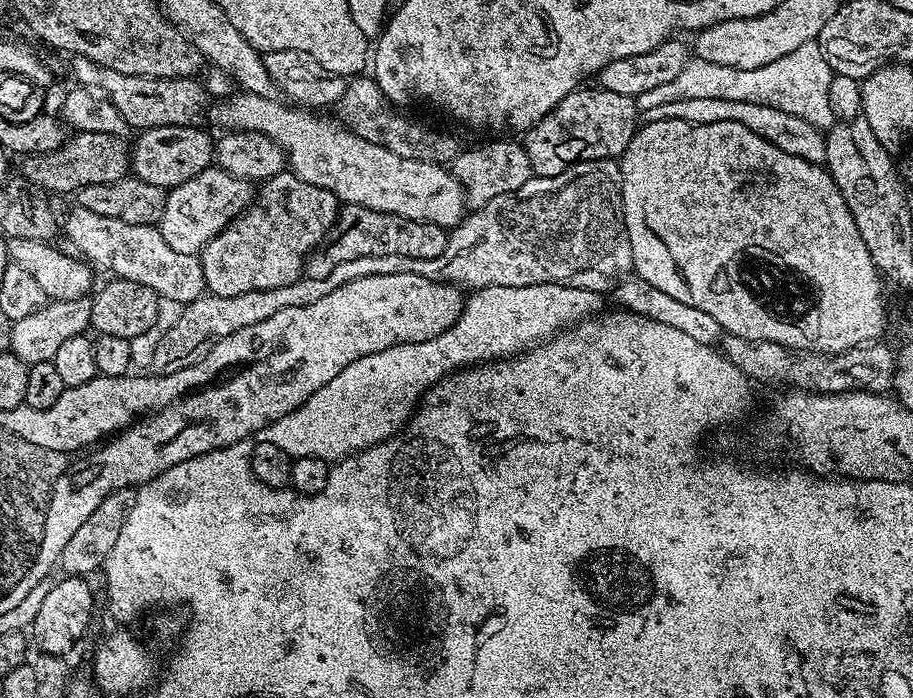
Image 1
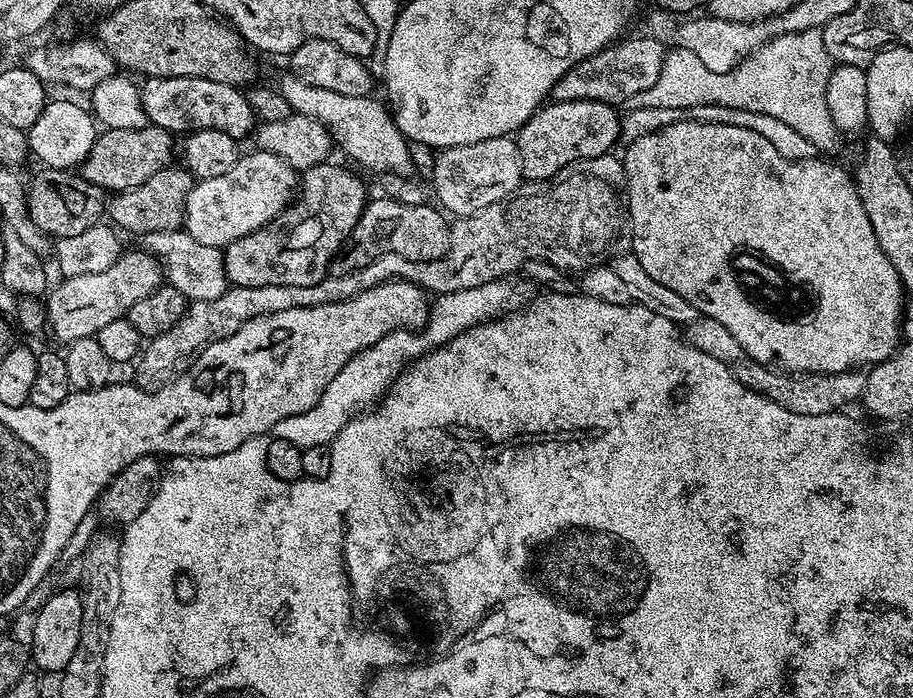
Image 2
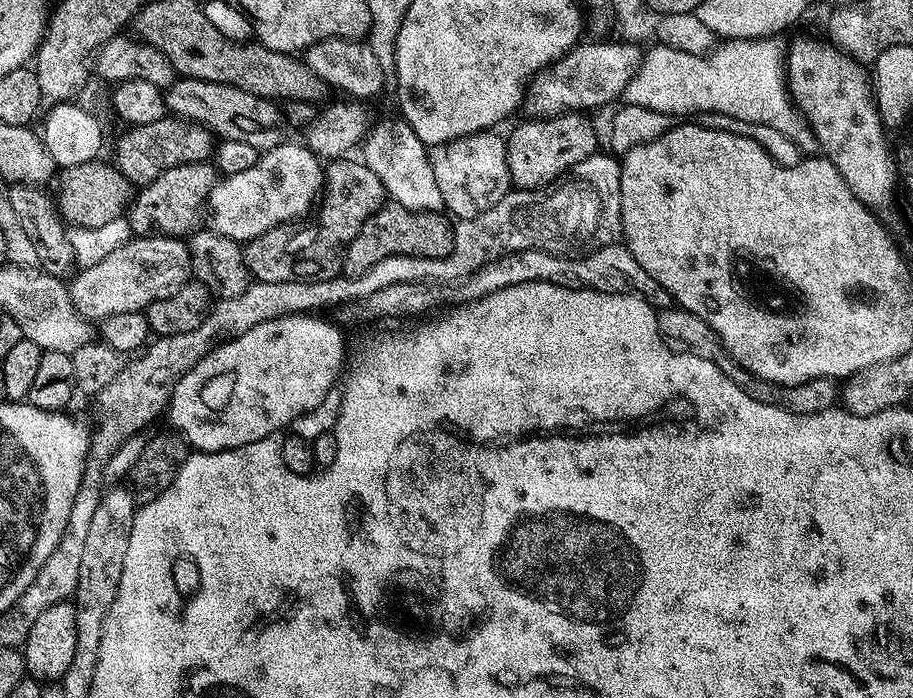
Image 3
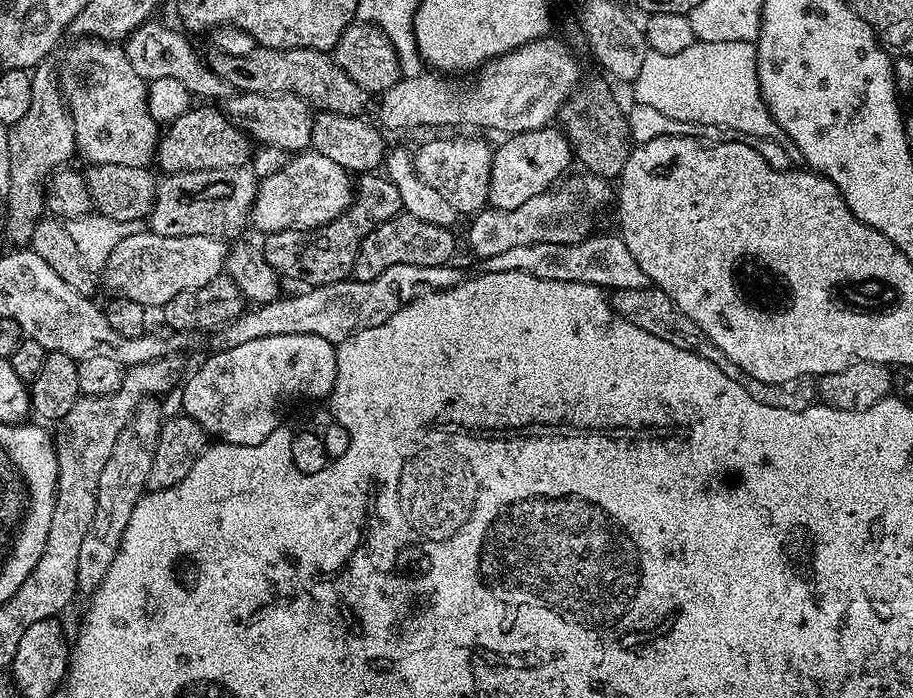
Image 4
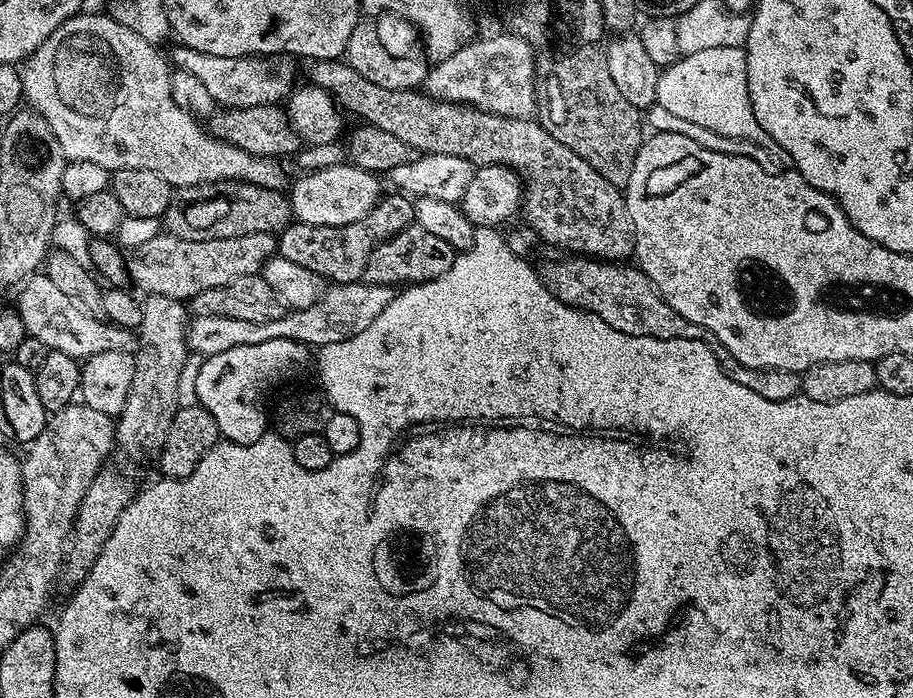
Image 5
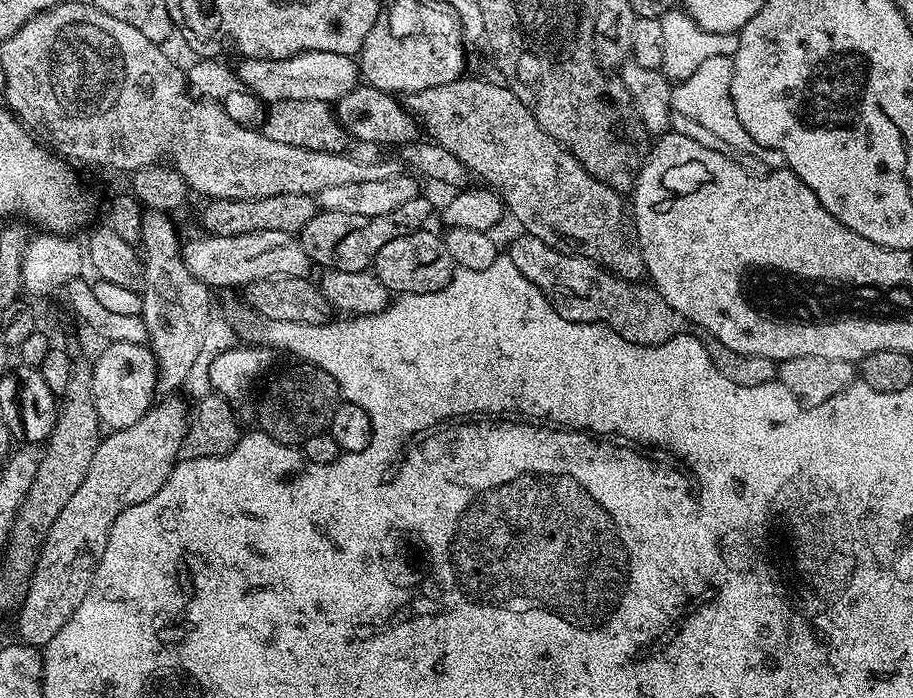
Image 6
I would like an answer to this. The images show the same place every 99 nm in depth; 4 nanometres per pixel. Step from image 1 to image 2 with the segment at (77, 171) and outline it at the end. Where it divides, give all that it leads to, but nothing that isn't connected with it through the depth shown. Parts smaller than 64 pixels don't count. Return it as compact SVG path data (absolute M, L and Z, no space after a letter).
M145 126L138 130L114 130L104 128L97 135L84 163L78 168L79 175L109 193L134 190L134 186L142 186L146 178L154 178L163 168L169 167L172 160L173 133L164 128Z

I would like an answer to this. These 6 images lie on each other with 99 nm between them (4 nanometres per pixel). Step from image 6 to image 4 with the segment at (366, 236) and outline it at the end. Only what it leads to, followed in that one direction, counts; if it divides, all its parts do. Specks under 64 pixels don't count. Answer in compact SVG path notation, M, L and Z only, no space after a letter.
M379 171L366 172L355 177L352 202L343 214L320 228L267 233L262 240L264 257L285 281L301 280L304 286L342 282L351 277L362 238L403 211L404 203L402 194L398 194L398 186Z

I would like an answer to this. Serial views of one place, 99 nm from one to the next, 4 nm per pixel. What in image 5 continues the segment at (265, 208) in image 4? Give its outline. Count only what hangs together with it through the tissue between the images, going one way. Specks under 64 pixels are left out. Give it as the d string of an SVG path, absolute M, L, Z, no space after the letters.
M353 162L305 172L299 178L301 180L290 191L292 214L299 223L310 226L346 226L358 222L358 218L366 218L366 214L374 210L382 195L381 177L362 170Z

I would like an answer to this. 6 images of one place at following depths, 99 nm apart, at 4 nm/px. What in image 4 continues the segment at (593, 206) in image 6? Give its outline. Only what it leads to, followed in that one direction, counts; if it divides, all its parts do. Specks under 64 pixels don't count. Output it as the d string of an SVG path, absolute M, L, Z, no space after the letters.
M263 46L253 47L253 52L248 52L245 56L227 56L224 52L207 53L208 66L222 78L229 89L236 92L253 92L254 94L294 94L302 98L317 113L333 112L334 114L346 116L365 115L364 107L370 104L369 93L364 91L346 70L342 70L336 65L335 59L328 52L320 52L317 48L265 48Z

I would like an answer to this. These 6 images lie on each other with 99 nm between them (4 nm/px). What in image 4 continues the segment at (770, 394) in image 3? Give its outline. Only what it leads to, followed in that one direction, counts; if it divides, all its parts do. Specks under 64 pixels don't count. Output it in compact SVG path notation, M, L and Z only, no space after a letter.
M649 286L638 290L615 290L611 293L610 299L612 309L618 314L622 314L622 318L626 318L626 322L634 322L634 326L646 330L646 334L654 334L674 346L685 348L687 352L699 352L702 358L714 362L714 366L718 366L718 370L722 370L722 374L726 374L726 378L738 382L738 386L742 386L744 392L750 394L750 398L754 398L754 402L762 402L762 406L774 406L774 410L806 410L817 403L817 377L799 376L790 378L790 382L781 384L758 382L758 378L746 374L746 370L742 370L742 366L730 362L730 358L726 358L723 350L714 346L714 342L710 342L708 335L694 321L686 318L686 314L682 314L682 310L678 310L676 303L661 288Z

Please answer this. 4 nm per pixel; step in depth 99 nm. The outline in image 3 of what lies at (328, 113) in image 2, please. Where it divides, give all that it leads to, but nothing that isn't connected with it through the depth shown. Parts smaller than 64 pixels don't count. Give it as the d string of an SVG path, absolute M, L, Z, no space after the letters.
M402 118L386 120L369 131L363 141L364 156L362 163L382 181L385 193L395 203L419 212L444 212L442 190L438 190L438 181L434 179L434 166L430 166L429 149L414 134L414 130Z

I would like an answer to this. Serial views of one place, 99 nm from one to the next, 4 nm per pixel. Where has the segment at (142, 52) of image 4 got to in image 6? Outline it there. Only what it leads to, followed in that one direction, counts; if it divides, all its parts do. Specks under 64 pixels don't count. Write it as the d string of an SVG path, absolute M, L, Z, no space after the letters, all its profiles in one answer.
M300 52L281 60L239 61L234 71L243 87L249 88L263 102L273 100L327 100L335 102L347 92L354 91L362 77L357 61L351 56L333 52Z

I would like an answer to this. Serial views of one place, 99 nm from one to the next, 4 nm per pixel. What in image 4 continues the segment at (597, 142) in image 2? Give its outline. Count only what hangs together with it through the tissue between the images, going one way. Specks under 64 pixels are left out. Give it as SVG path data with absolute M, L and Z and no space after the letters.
M556 126L514 132L501 140L504 141L495 145L492 154L488 191L488 204L498 210L515 210L517 206L522 206L522 202L549 191L569 171L567 168L574 164L572 143Z

